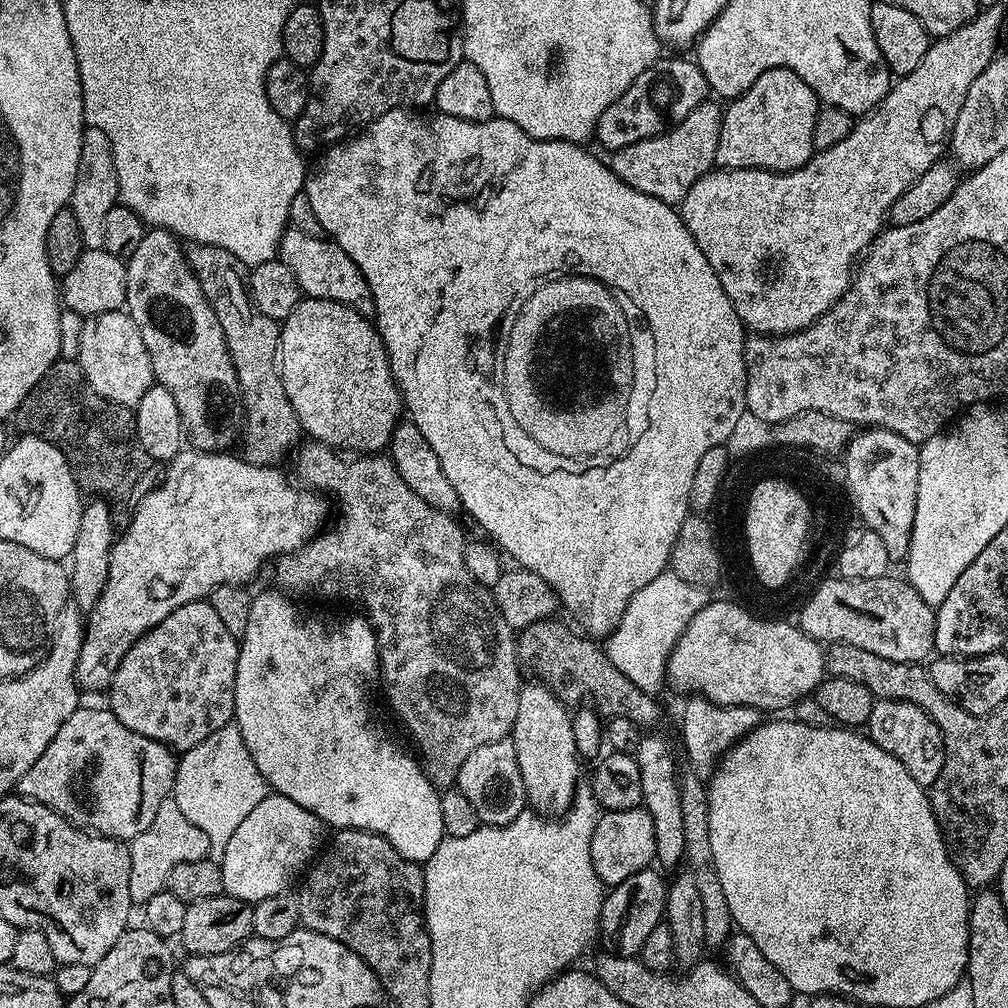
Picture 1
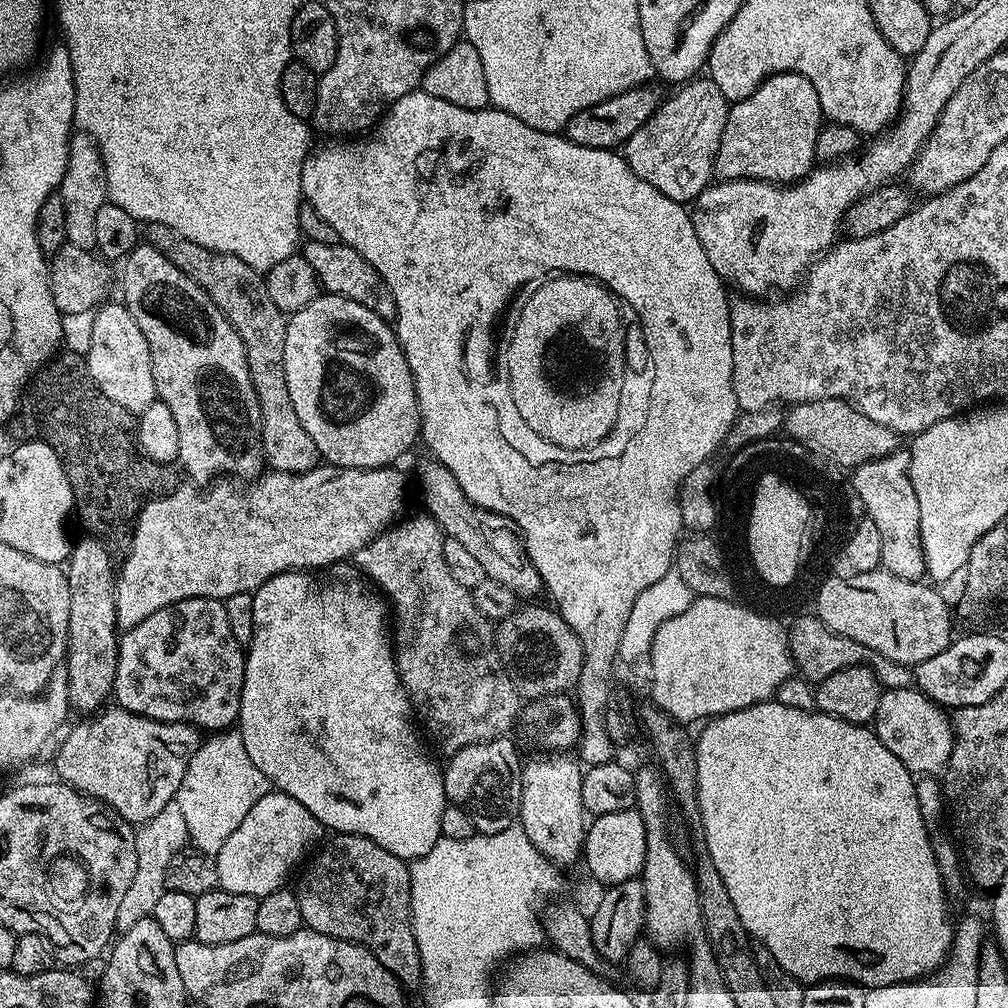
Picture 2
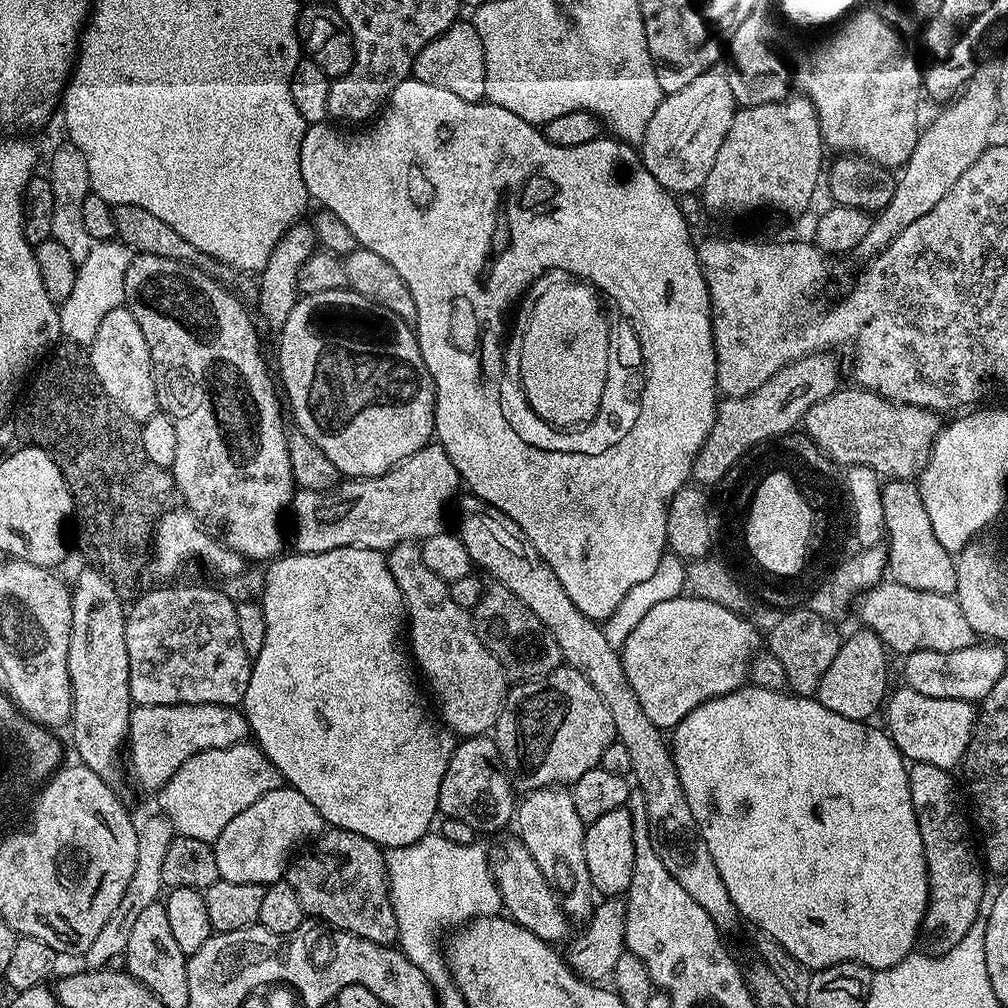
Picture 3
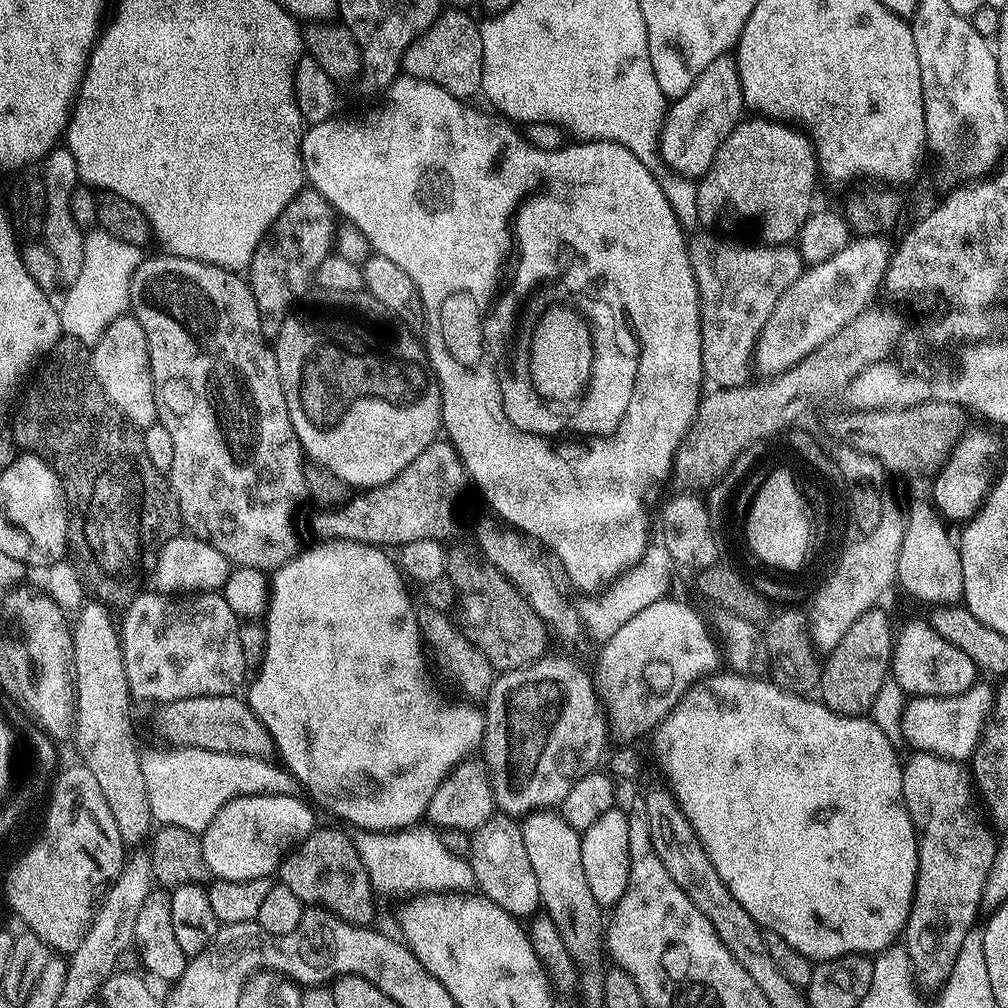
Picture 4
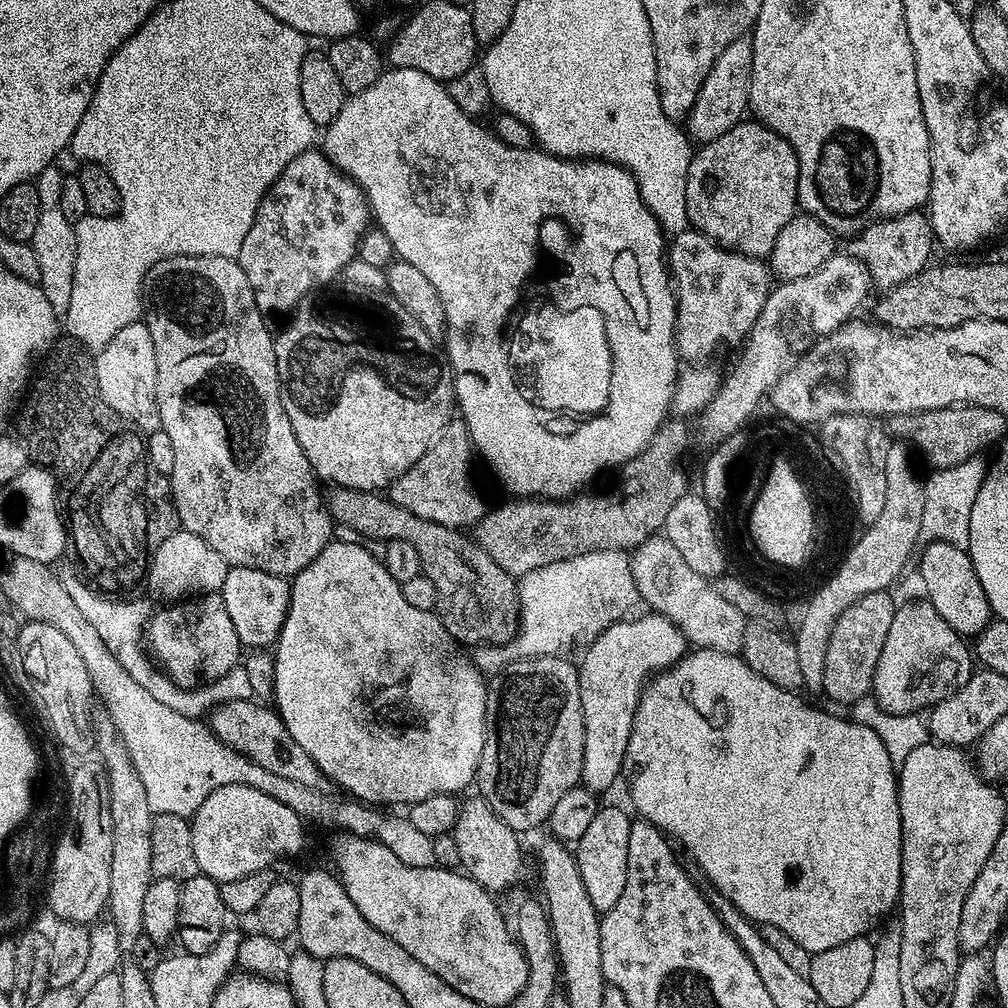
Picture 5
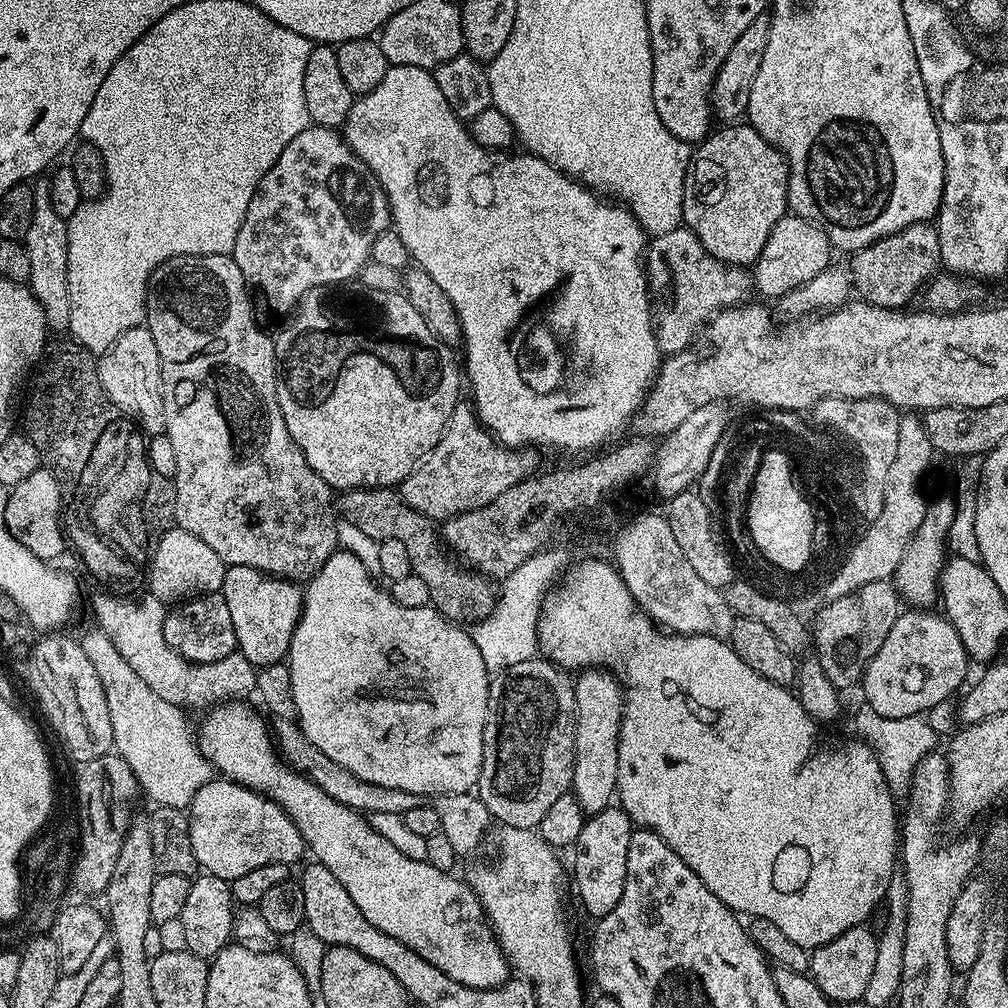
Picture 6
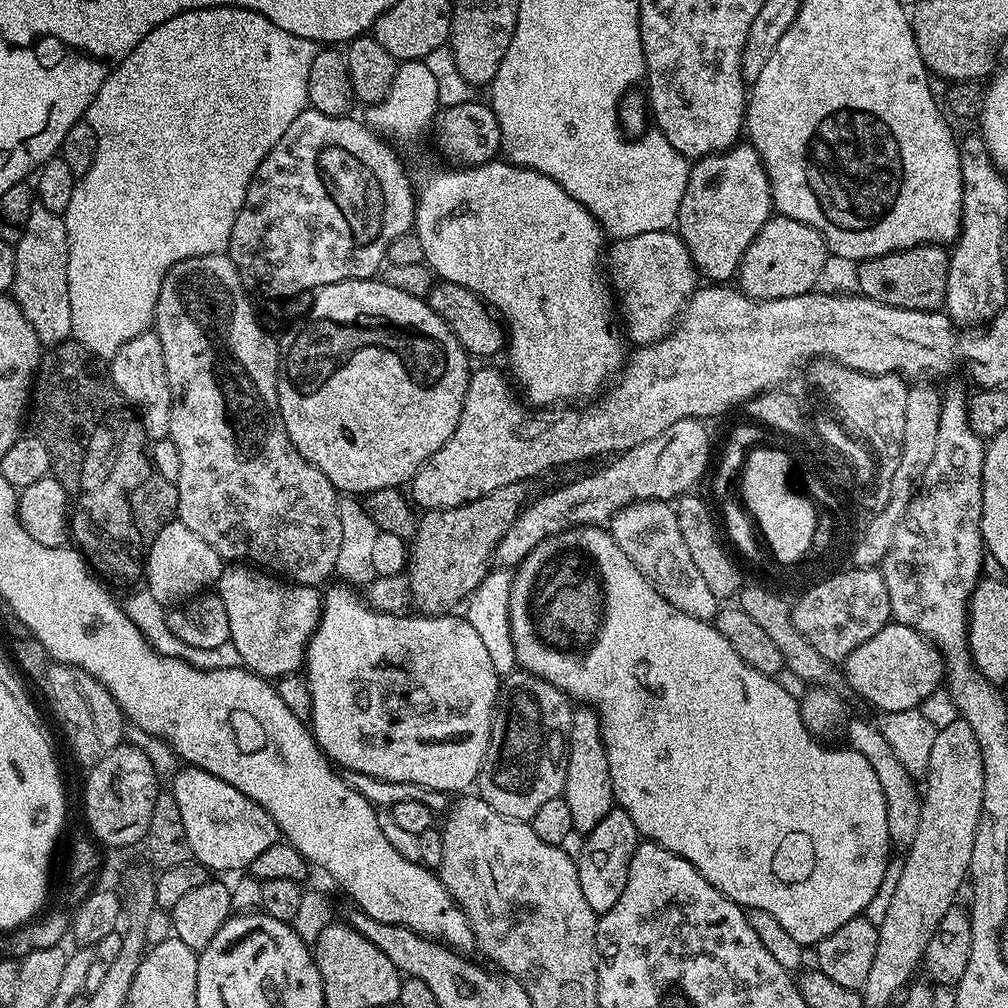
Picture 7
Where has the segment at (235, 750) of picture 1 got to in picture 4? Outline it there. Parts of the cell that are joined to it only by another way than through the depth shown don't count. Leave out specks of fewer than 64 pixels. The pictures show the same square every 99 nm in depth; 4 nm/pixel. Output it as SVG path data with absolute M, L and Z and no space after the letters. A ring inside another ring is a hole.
M166 747L145 751L140 757L142 774L146 774L146 794L150 794L150 810L157 825L173 824L182 826L182 830L203 834L218 810L239 796L301 795L295 776L272 760L201 748Z

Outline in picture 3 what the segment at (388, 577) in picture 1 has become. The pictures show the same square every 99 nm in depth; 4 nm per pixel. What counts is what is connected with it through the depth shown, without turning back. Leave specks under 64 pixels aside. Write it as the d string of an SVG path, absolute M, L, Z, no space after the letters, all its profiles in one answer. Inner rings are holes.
M415 543L394 546L387 553L387 557L390 574L404 599L406 636L407 639L408 636L412 639L410 656L418 672L420 667L419 675L428 679L428 684L436 695L436 704L440 707L439 719L460 738L491 733L496 727L500 704L504 701L506 691L506 673L500 661L494 659L492 651L480 641L480 636L472 627L471 615L451 600L449 585L442 578L438 578L438 574L434 574L426 566L426 562L422 562L422 554Z

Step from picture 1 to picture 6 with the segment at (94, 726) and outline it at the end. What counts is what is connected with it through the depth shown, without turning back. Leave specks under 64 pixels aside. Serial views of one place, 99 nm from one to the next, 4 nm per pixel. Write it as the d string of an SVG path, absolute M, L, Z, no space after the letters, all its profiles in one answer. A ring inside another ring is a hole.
M276 720L274 724L274 743L285 764L302 776L313 780L322 791L330 794L342 806L350 806L361 814L402 814L407 808L417 808L426 803L425 797L402 790L390 790L390 786L374 786L374 782L362 782L346 766L338 766L334 758L329 758L304 736L299 723L291 720Z

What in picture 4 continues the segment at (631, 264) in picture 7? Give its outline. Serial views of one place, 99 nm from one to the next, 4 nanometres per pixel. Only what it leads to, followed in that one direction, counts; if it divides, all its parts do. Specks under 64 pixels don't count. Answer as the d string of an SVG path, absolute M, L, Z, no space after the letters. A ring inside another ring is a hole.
M700 230L693 235L696 237L691 237L691 239L688 240L688 257L690 258L690 266L694 270L694 282L698 286L698 298L700 299L700 338L702 340L704 379L709 385L717 388L739 388L740 385L749 383L750 376L748 376L748 368L750 372L750 365L753 363L754 353L756 351L756 340L760 336L762 326L766 324L766 318L770 318L770 314L774 310L778 298L797 280L806 265L804 261L800 259L799 251L792 246L769 246L763 242L756 242L753 248L747 248L744 244L731 244L728 240L719 240L718 237L712 235L716 234L708 230Z

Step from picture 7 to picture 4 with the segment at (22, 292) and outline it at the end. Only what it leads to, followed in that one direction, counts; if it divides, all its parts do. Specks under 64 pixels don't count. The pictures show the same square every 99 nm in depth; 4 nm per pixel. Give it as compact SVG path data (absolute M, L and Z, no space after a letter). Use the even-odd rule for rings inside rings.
M57 146L42 161L42 179L46 186L46 218L42 242L50 250L56 263L56 275L59 283L70 286L82 274L82 254L84 253L85 229L74 222L74 214L70 214L70 194L74 194L77 184L81 183L78 174L78 162L74 162L74 154L66 146Z

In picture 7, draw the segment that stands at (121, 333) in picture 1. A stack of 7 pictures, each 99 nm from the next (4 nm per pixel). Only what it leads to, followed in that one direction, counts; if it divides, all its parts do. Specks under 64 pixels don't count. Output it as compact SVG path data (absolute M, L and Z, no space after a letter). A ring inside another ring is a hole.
M155 331L138 334L138 338L130 338L130 342L120 347L110 357L110 375L121 397L138 413L145 437L149 441L169 439L172 391L168 385L162 342Z

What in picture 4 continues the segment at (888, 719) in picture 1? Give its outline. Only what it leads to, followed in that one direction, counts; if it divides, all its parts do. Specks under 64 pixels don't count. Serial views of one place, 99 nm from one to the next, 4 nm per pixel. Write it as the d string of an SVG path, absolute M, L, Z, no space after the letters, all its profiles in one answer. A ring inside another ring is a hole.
M983 682L973 684L957 696L913 696L905 703L901 716L903 741L912 750L945 756L948 760L967 761L991 717L993 699L993 685Z

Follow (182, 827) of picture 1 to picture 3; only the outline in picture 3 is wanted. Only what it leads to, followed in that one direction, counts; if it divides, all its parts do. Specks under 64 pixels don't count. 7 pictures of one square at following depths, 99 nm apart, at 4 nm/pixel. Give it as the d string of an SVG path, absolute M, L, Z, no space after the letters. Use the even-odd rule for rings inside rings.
M155 814L145 824L141 823L138 828L138 856L134 862L134 872L126 890L119 902L114 906L110 918L106 918L106 926L102 926L94 942L90 942L88 951L84 953L83 963L88 964L89 969L95 970L104 967L105 962L113 954L122 954L127 950L127 942L130 939L134 922L138 914L146 909L146 906L157 903L162 896L162 861L166 858L166 850L170 848L170 842L174 835L172 823L167 816Z

